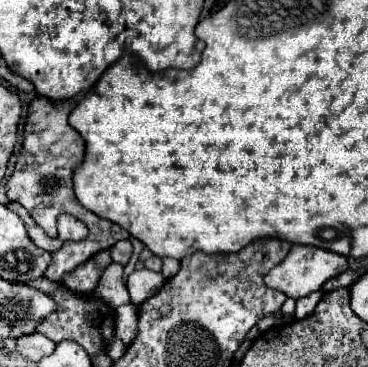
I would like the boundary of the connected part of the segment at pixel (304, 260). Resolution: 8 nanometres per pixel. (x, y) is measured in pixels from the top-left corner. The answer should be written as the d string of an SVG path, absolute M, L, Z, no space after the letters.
M293 245L291 251L289 251L289 255L277 267L273 267L265 275L265 283L271 289L283 291L287 297L299 299L299 297L307 297L313 291L319 291L325 281L337 277L343 271L347 271L347 257L331 253L331 251L325 251L325 249L319 249L319 247Z

